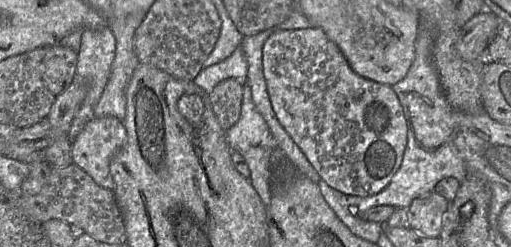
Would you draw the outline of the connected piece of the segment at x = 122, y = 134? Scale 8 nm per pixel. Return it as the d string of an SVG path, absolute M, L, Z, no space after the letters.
M115 117L93 118L71 145L74 165L84 170L97 185L113 190L110 162L126 141L126 129Z

